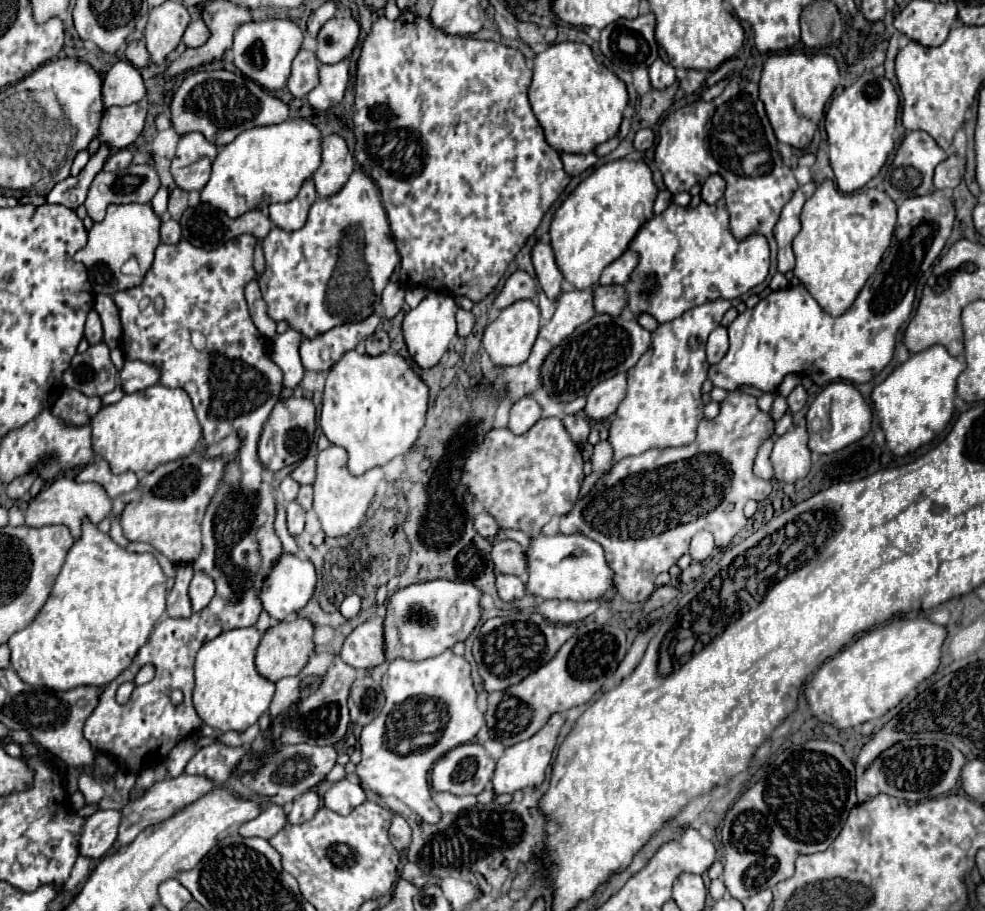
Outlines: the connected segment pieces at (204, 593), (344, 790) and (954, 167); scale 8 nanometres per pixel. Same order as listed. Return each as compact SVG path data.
M202 571L194 573L194 577L190 581L192 611L202 611L210 603L210 599L214 597L214 591L216 591L214 581L206 573L202 573Z
M348 779L334 783L324 795L324 805L340 815L348 815L364 801L366 801L364 789L358 783L350 783Z
M952 155L942 161L934 171L934 187L936 189L954 189L964 175L964 159Z

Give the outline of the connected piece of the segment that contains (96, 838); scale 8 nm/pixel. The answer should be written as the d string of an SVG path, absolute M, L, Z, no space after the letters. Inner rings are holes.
M96 811L94 815L90 815L80 837L80 855L92 859L102 857L118 837L120 819L120 811Z

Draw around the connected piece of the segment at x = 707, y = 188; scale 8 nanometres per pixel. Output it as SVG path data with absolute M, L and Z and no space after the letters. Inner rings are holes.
M720 175L708 177L706 183L702 185L702 193L700 193L702 201L706 201L710 205L718 203L722 199L722 195L724 195L724 187L726 187L726 183L724 183L724 179Z

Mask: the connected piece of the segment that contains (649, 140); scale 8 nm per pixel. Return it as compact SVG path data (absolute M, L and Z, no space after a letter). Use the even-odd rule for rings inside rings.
M640 129L636 133L636 137L634 137L634 149L642 153L642 151L650 149L652 145L654 145L654 133L652 133L652 129Z

